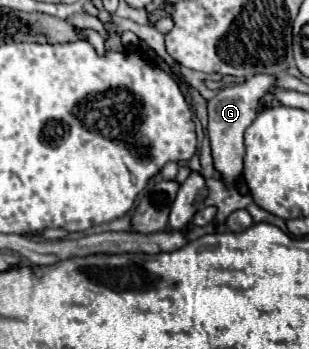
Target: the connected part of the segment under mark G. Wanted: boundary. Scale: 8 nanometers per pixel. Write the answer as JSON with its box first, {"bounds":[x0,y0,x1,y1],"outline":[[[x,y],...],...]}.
{"bounds":[208,76,274,186],"outline":[[[252,76],[244,84],[222,88],[212,100],[208,100],[208,138],[212,146],[214,168],[224,180],[224,184],[232,186],[242,176],[242,160],[244,160],[244,130],[256,118],[256,108],[260,98],[274,86],[272,76]]]}

